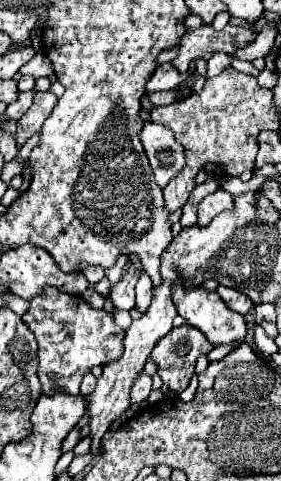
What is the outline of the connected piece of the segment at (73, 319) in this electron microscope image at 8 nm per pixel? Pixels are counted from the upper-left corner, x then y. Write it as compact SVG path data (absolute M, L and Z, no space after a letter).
M44 288L42 294L34 296L30 300L30 310L24 314L26 326L34 332L38 340L38 378L42 382L42 392L54 394L54 392L66 392L72 396L80 394L80 384L82 378L94 368L94 366L104 366L108 362L114 362L122 356L122 338L124 330L118 328L112 320L112 314L106 310L96 310L90 304L86 304L84 298L80 296L70 296L66 292L60 292L58 288Z

